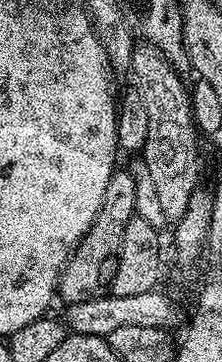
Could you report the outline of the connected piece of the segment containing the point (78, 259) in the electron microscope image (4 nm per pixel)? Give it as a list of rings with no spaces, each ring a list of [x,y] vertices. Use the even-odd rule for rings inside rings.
[[[116,169],[115,175],[109,180],[109,188],[105,188],[105,200],[89,228],[89,232],[79,242],[78,248],[71,254],[70,260],[59,277],[57,291],[64,303],[93,300],[108,293],[113,276],[117,272],[121,240],[125,240],[125,228],[129,220],[136,217],[137,184],[133,180],[130,169]]]

